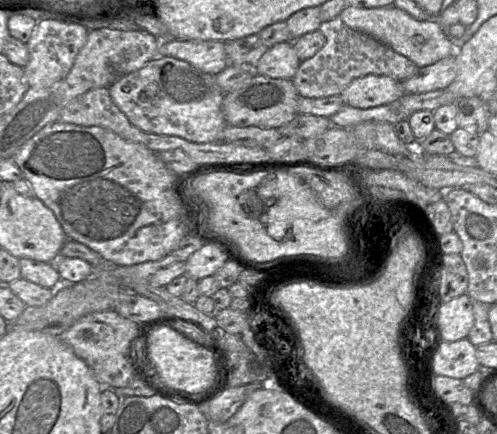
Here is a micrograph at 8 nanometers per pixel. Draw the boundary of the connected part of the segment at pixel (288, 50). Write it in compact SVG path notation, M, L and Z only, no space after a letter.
M293 41L281 42L270 47L262 55L254 73L271 78L292 79L300 62Z

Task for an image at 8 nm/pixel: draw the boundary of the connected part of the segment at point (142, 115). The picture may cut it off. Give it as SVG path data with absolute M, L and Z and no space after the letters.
M157 56L139 70L117 79L108 88L116 106L132 125L142 131L208 143L220 141L220 132L227 126L222 110L225 93L215 76L184 60Z

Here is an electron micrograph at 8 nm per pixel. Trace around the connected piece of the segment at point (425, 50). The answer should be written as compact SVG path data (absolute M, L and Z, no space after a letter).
M394 5L377 8L346 6L339 17L348 27L374 37L395 52L407 57L418 68L434 64L455 52L454 45L436 19L417 20Z

